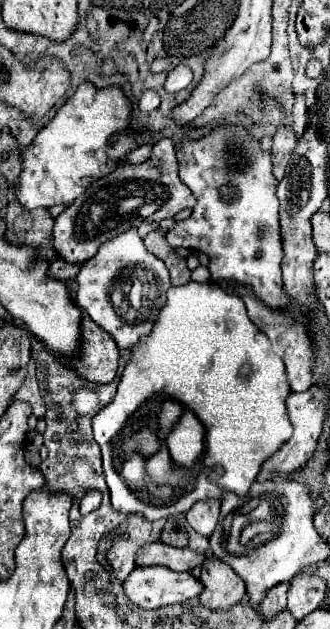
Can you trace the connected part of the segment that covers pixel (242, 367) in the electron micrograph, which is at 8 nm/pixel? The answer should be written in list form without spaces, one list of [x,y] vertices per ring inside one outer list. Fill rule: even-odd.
[[[186,283],[180,287],[168,289],[168,301],[162,307],[152,333],[142,337],[140,343],[130,349],[130,361],[124,367],[124,373],[118,381],[118,393],[110,405],[98,411],[94,415],[94,439],[102,449],[102,461],[104,461],[104,475],[110,489],[110,501],[112,507],[120,513],[136,513],[146,517],[148,521],[156,519],[168,519],[178,513],[186,513],[194,503],[204,499],[218,499],[226,493],[236,493],[240,497],[248,495],[250,485],[256,481],[262,465],[266,459],[270,459],[290,437],[292,437],[292,423],[286,413],[286,399],[290,395],[290,387],[284,373],[282,359],[272,351],[270,341],[260,329],[248,319],[246,307],[240,297],[224,293],[218,285],[212,283]],[[152,395],[166,395],[180,405],[188,407],[196,413],[196,417],[206,427],[206,453],[202,461],[202,471],[196,479],[194,491],[182,495],[178,501],[170,505],[152,505],[140,501],[132,489],[122,481],[118,471],[112,465],[112,441],[122,429],[122,425],[128,421],[128,417]]]

